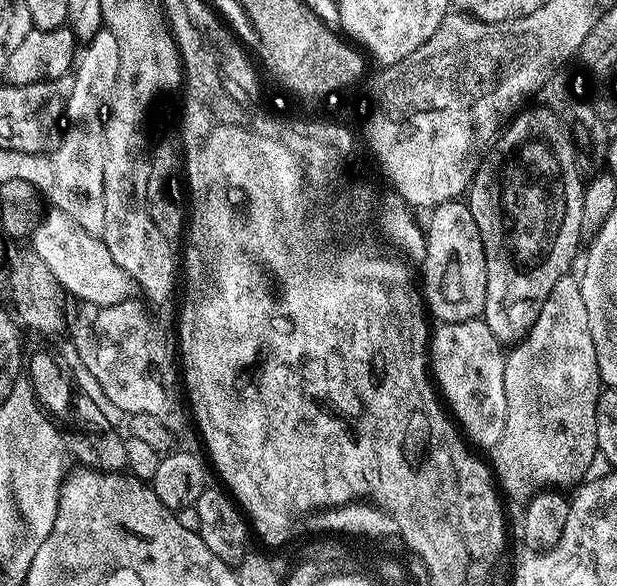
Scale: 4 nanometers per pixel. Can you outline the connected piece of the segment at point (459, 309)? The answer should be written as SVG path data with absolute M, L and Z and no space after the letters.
M449 199L429 212L430 220L424 223L426 255L420 266L421 286L424 288L424 303L429 314L438 318L439 324L459 323L479 318L486 310L488 293L488 265L484 257L484 241L480 241L480 229L476 229L476 217L472 217L469 202Z

